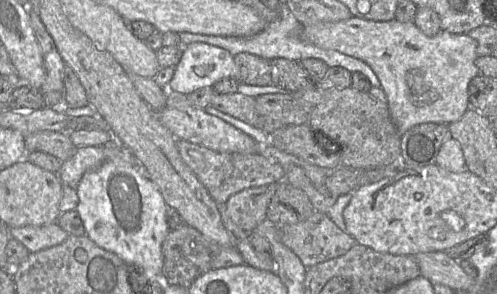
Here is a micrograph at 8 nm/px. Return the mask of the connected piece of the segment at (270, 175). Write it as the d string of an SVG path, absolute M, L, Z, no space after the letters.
M182 139L176 140L176 146L185 164L204 185L216 204L226 203L232 195L244 189L285 181L282 166L258 153L219 153Z

